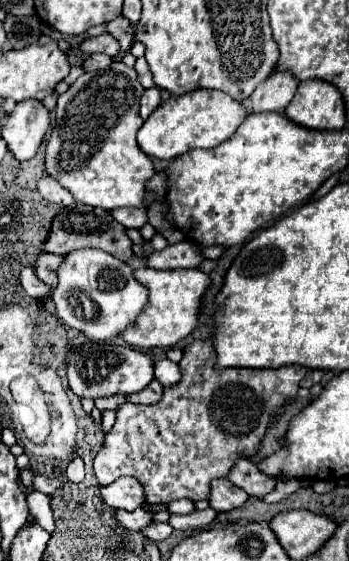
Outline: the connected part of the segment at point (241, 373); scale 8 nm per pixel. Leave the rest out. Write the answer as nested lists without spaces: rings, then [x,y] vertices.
[[[194,341],[190,343],[186,349],[183,350],[183,357],[178,363],[180,371],[182,371],[182,379],[180,383],[176,385],[170,385],[170,387],[164,387],[164,395],[158,403],[154,405],[134,405],[134,403],[124,403],[122,407],[118,407],[116,411],[116,423],[112,427],[112,431],[106,435],[106,441],[104,441],[104,449],[98,451],[98,455],[94,457],[94,473],[98,477],[98,483],[100,485],[110,485],[112,481],[116,481],[118,477],[122,475],[130,475],[130,477],[136,477],[140,483],[142,483],[142,489],[144,489],[144,495],[146,495],[146,503],[150,505],[156,505],[156,503],[170,503],[174,499],[190,499],[190,501],[200,501],[200,499],[208,499],[210,495],[210,481],[212,479],[220,479],[220,477],[226,477],[230,467],[240,459],[240,457],[250,457],[252,453],[256,453],[262,437],[264,437],[264,429],[268,427],[268,421],[266,419],[266,405],[274,407],[276,405],[276,395],[278,399],[282,397],[282,403],[278,405],[284,405],[284,399],[290,399],[298,393],[298,383],[300,379],[306,375],[306,369],[304,367],[282,367],[282,369],[220,369],[216,371],[214,369],[214,361],[216,361],[216,353],[212,349],[212,343],[210,341]]]

